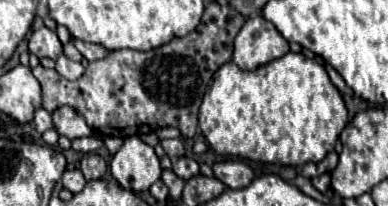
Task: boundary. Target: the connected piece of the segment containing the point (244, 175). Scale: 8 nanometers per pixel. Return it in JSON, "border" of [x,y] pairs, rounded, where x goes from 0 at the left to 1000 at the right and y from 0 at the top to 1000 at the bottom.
{"border":[[[577,777],[577,786],[557,786],[546,806],[552,854],[577,883],[588,913],[629,913],[639,903],[639,883],[649,883],[655,835],[639,796],[629,796],[624,777]]]}

